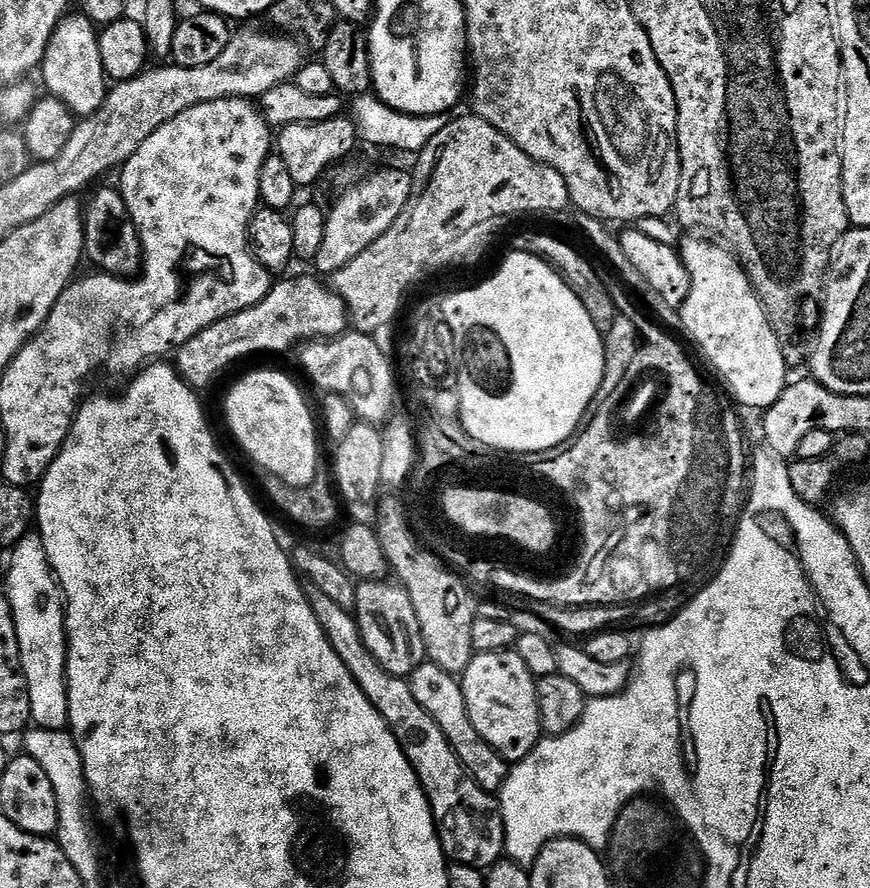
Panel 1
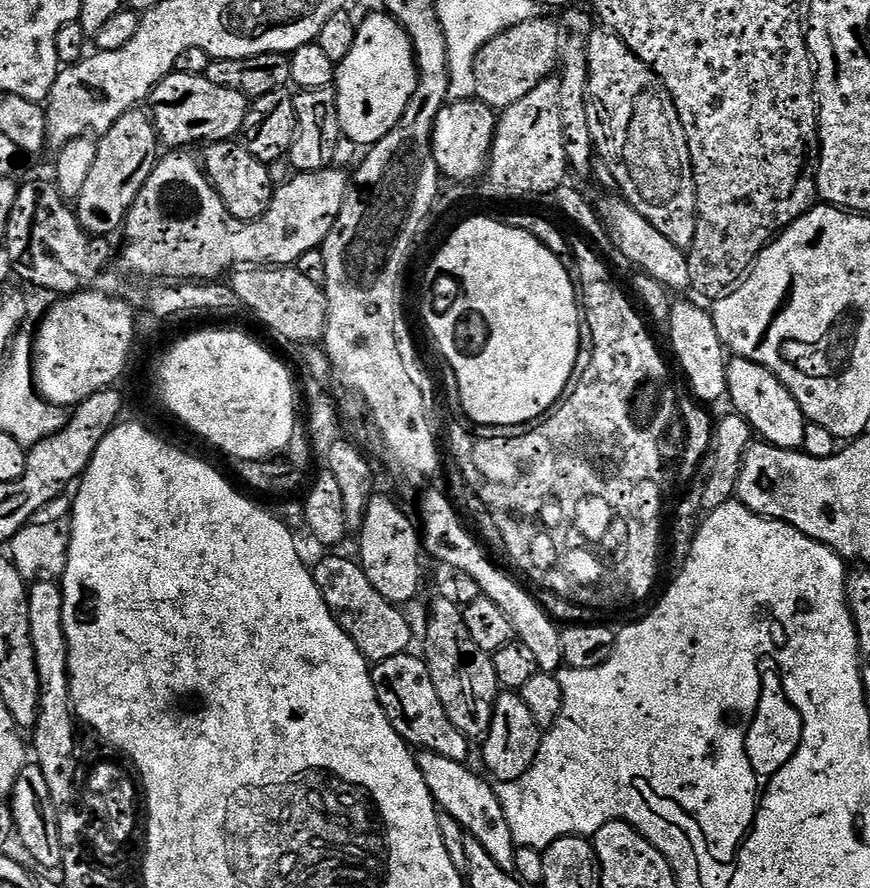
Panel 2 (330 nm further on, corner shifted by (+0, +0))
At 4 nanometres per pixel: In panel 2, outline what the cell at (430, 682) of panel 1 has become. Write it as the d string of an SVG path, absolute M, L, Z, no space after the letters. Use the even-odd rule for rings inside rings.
M412 655L386 658L371 669L372 685L390 726L394 726L405 744L413 749L437 752L442 758L467 761L469 737L464 736L450 722L438 698L438 690L434 690L434 680L430 678L427 662L419 655Z

